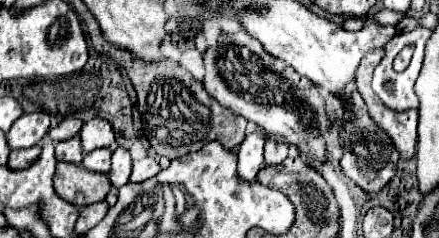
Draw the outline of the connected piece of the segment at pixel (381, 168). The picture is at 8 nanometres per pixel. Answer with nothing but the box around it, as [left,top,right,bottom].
[340,92,400,196]

